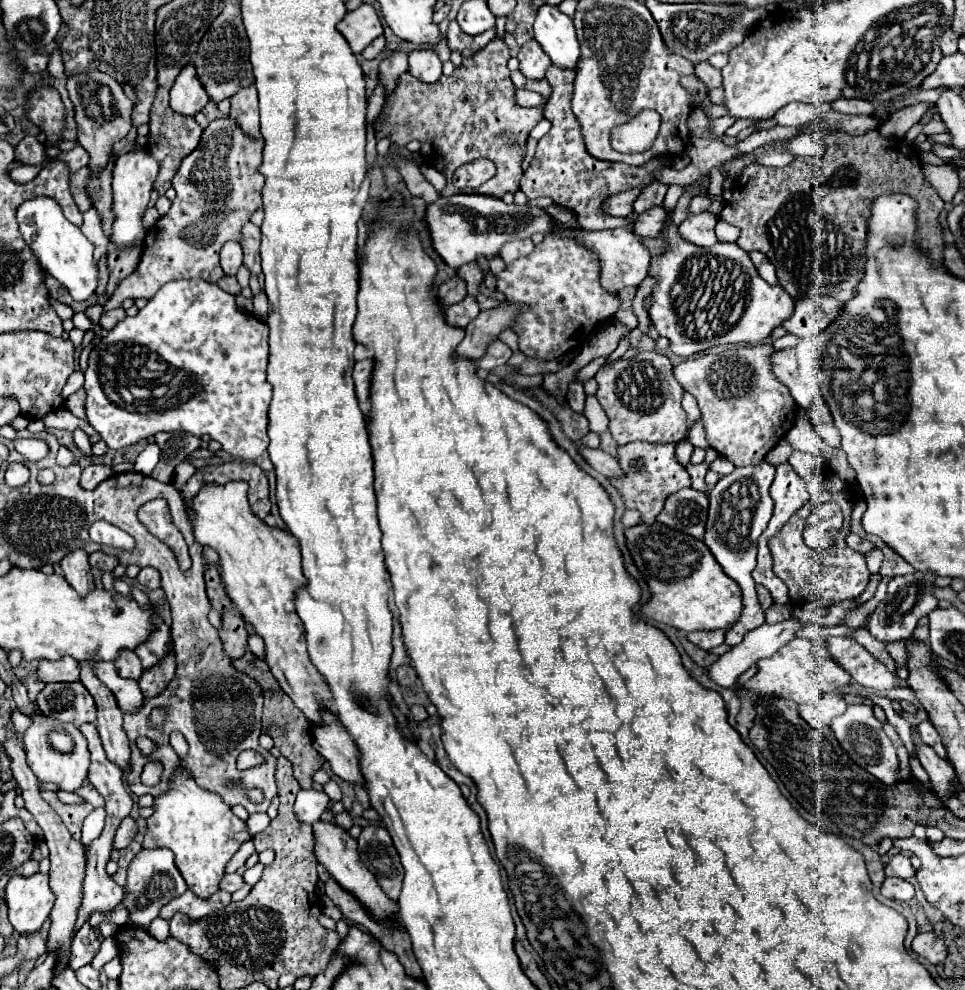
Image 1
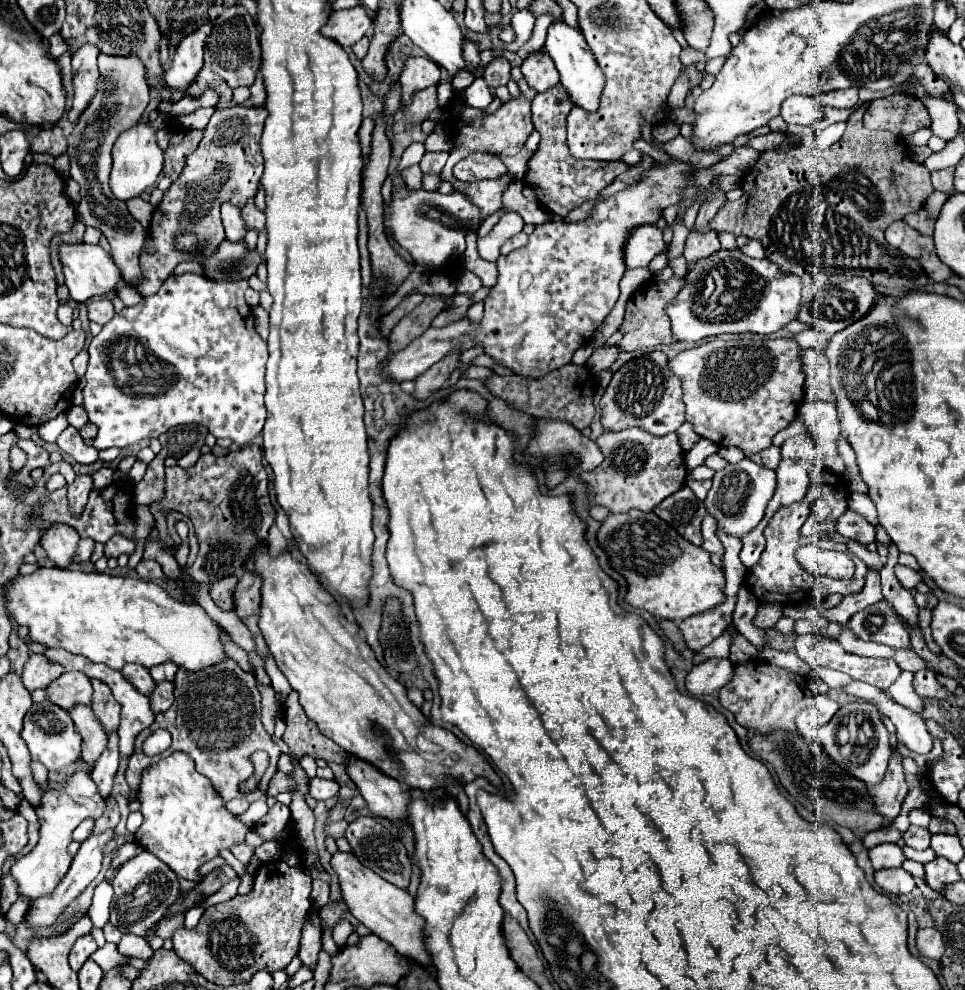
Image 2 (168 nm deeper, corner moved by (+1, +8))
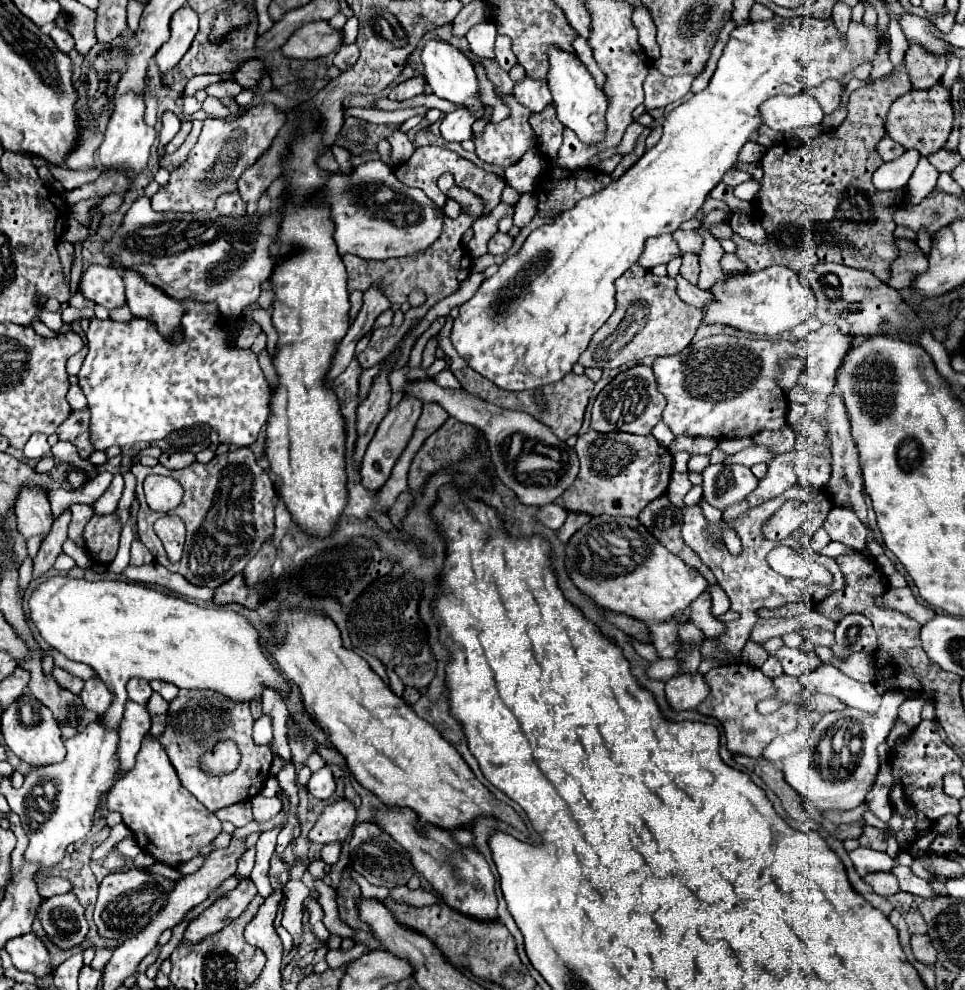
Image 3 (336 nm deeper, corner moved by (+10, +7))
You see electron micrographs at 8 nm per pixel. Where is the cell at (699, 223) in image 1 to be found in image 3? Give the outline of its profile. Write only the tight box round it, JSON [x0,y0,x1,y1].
[680,253,700,285]

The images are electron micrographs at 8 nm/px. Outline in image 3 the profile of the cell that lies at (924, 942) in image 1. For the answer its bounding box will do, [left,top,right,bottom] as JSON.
[912,935,936,965]

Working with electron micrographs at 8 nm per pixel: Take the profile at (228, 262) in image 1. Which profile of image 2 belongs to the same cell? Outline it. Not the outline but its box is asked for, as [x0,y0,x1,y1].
[221,204,245,242]

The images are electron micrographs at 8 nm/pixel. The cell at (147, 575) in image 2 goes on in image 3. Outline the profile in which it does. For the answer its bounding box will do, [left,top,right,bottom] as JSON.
[130,539,152,565]

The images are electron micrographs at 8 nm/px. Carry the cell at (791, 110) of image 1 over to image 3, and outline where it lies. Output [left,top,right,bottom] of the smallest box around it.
[760,91,824,133]

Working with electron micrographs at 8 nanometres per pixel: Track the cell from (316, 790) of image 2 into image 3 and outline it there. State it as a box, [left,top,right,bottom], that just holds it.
[308,767,336,799]

